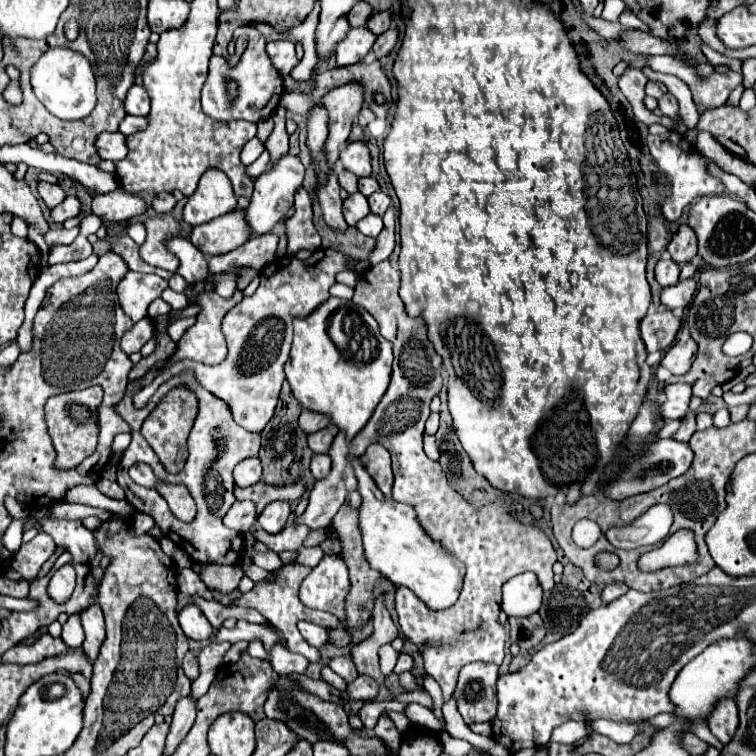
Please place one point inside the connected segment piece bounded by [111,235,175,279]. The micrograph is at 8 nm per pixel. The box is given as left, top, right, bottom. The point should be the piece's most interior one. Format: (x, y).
(125, 246)

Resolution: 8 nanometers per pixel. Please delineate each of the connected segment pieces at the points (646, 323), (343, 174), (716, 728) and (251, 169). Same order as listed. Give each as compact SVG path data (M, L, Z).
M663 309L657 313L649 313L641 321L641 337L649 353L665 351L673 345L683 319L675 315L671 309Z
M337 167L337 179L339 179L339 185L351 195L351 193L355 193L357 191L357 175L353 175L351 171L347 171L347 169L343 169L343 167Z
M721 699L709 715L709 729L723 745L731 741L737 723L739 723L737 705L733 699Z
M265 149L259 158L253 162L253 164L247 167L247 174L250 177L258 177L261 173L266 171L267 163L269 162L270 154L267 149Z

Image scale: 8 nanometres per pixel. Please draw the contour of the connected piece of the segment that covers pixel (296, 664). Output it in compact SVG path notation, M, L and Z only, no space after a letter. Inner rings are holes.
M275 645L273 647L273 655L271 655L271 667L275 671L297 671L297 673L305 673L309 667L309 661L303 655L291 653L287 651L283 645Z

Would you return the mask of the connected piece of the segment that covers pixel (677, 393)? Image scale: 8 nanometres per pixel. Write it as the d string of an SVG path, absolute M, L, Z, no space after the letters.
M675 383L665 387L667 401L661 405L661 417L669 419L683 419L689 411L691 401L691 387L687 383Z

